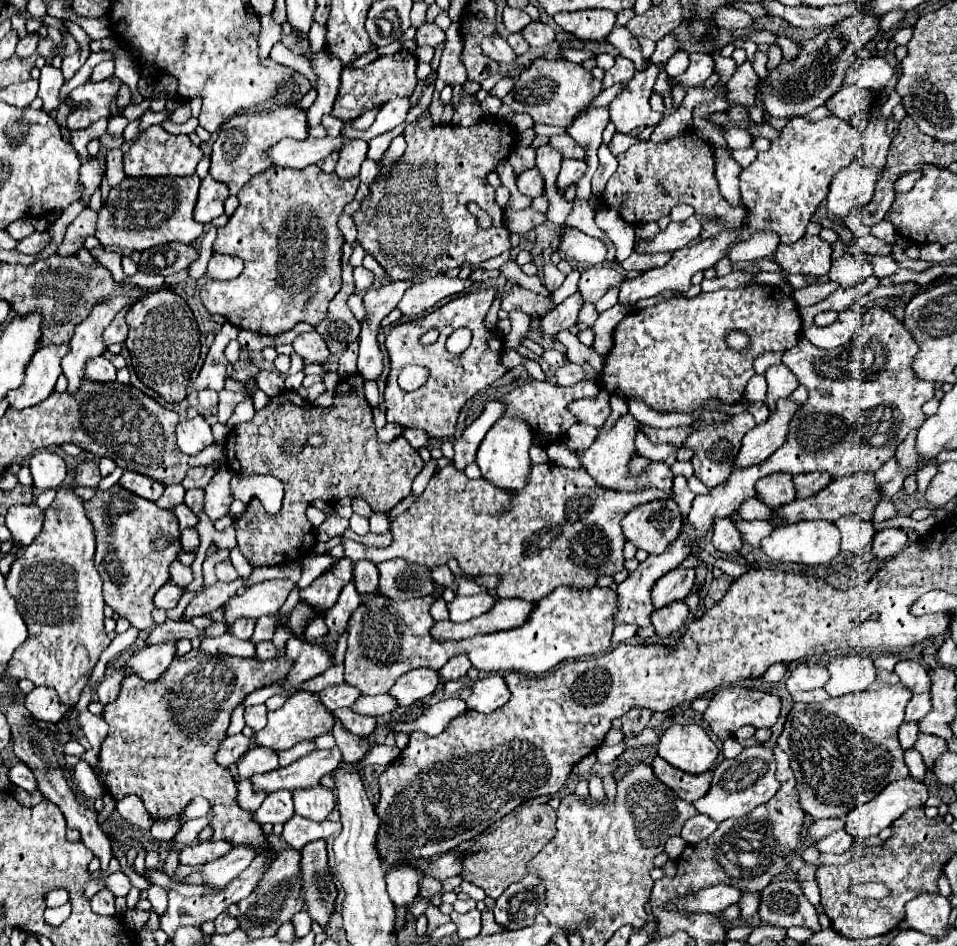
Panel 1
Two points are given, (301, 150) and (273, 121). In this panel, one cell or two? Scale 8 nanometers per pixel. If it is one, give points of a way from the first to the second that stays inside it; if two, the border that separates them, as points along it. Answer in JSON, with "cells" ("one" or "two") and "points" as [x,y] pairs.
{"cells":"two","points":[[272,166],[269,158],[266,158],[266,150],[268,148],[275,146],[281,139],[293,138],[303,140],[308,136]]}

